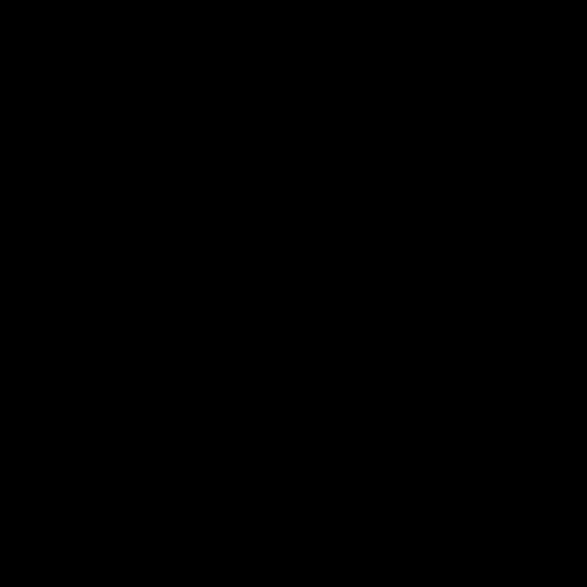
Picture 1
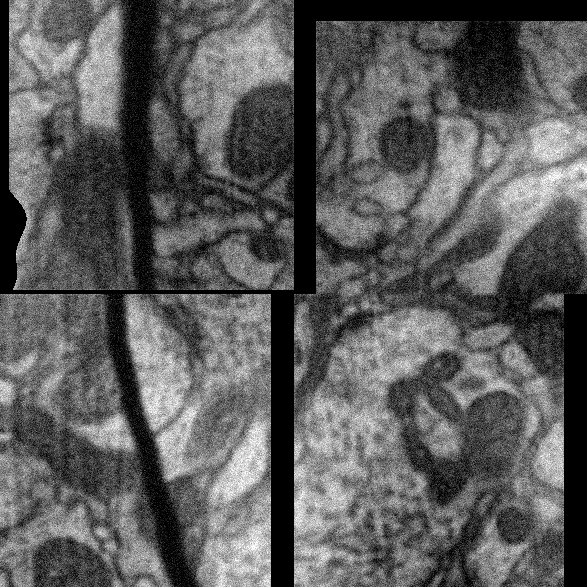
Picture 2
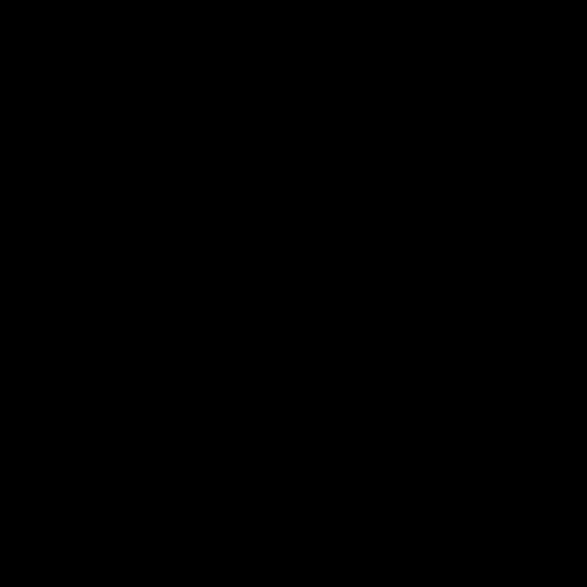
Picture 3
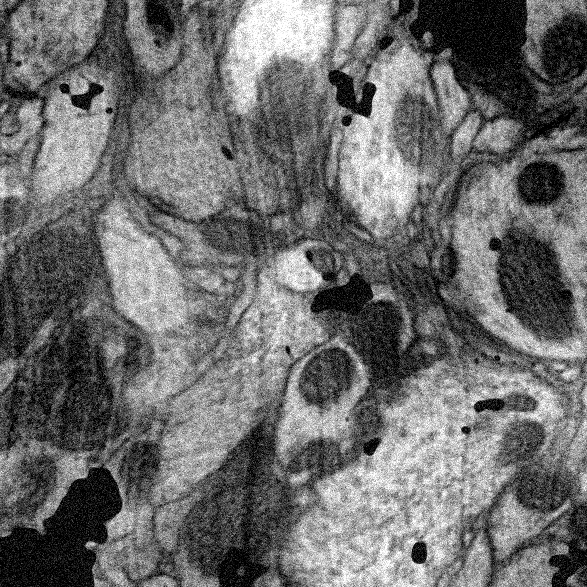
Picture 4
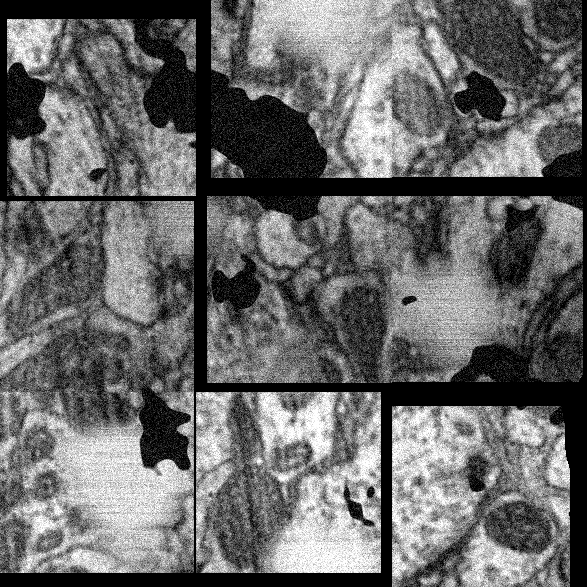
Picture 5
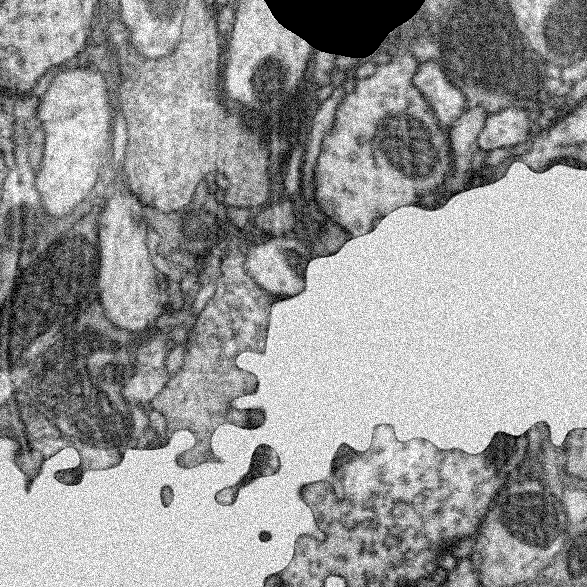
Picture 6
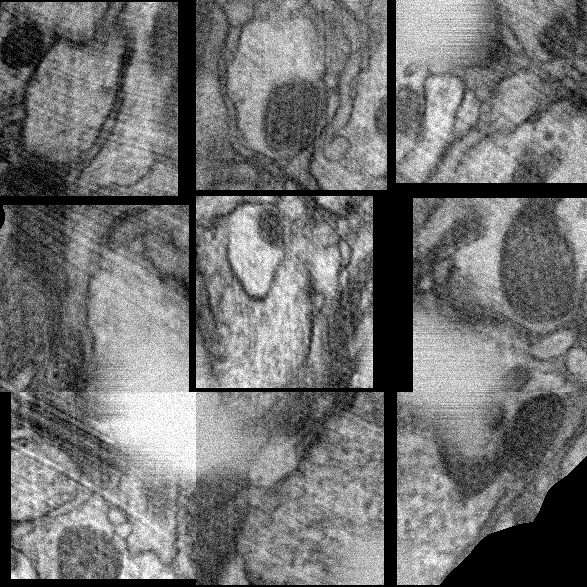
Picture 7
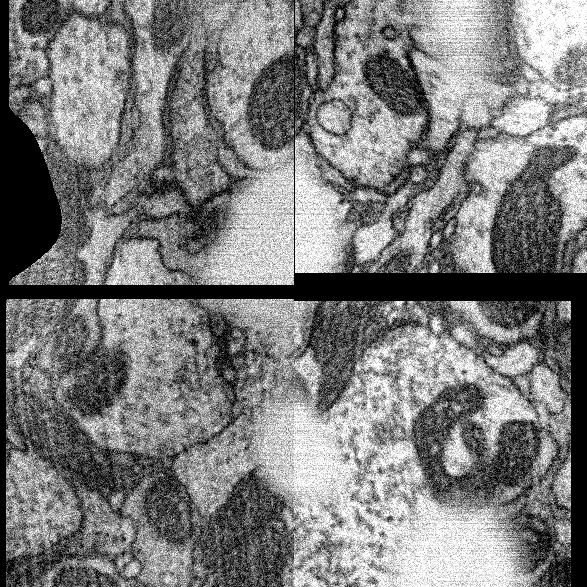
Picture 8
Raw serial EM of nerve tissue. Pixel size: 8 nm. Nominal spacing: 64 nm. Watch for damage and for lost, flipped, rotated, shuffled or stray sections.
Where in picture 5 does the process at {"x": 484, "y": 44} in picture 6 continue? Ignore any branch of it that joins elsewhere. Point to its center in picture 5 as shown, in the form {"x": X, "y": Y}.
{"x": 487, "y": 38}

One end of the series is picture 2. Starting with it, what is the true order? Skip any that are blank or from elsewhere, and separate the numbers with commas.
2, 7, 8, 4, 6, 5

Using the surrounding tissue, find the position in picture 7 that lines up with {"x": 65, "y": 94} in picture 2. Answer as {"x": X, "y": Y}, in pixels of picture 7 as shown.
{"x": 15, "y": 113}

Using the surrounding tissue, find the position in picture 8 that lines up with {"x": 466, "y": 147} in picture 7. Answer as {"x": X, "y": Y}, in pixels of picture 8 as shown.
{"x": 480, "y": 138}

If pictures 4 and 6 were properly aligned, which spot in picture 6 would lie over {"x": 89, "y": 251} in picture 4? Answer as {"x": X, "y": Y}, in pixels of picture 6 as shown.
{"x": 92, "y": 259}

